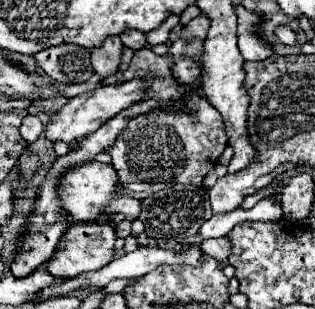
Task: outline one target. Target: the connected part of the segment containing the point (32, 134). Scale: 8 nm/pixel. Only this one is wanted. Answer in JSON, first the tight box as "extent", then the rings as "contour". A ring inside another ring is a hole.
{"extent":[19,115,43,143],"contour":[[[27,115],[19,127],[21,131],[21,137],[27,141],[27,143],[33,143],[41,133],[43,133],[43,121],[37,117],[37,115]]]}

